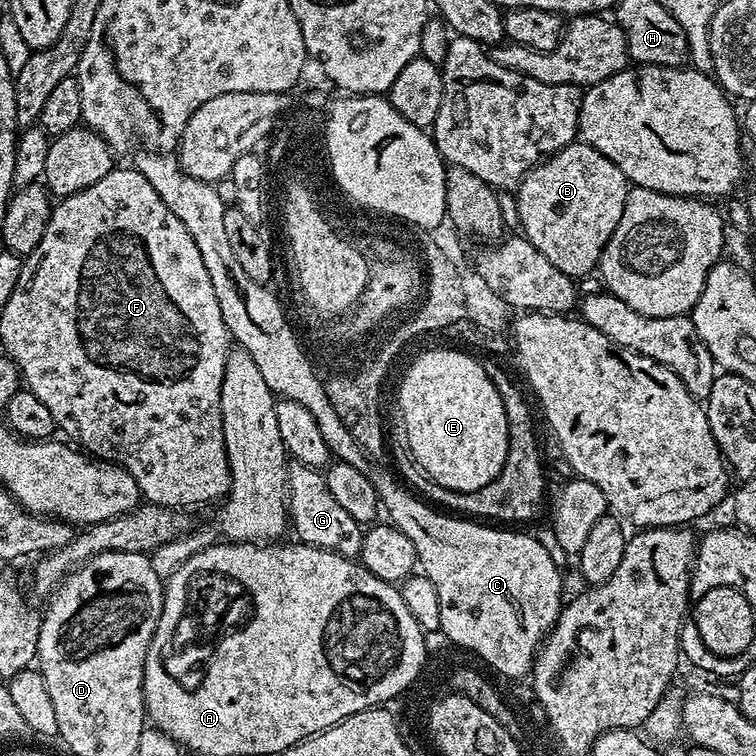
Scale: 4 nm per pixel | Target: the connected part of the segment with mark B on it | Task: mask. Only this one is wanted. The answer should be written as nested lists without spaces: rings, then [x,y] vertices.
[[[570,143],[530,169],[515,189],[516,212],[520,215],[521,226],[524,227],[523,235],[566,275],[579,278],[587,272],[595,273],[600,256],[622,218],[629,187],[628,179],[614,162],[610,162],[610,158],[598,154],[598,150],[586,143]]]

